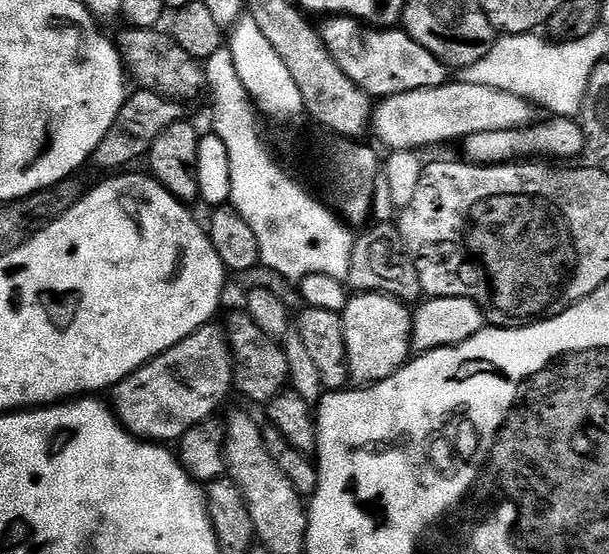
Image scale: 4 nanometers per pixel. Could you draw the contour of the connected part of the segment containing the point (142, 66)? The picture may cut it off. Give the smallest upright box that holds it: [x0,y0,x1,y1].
[116,28,207,103]

